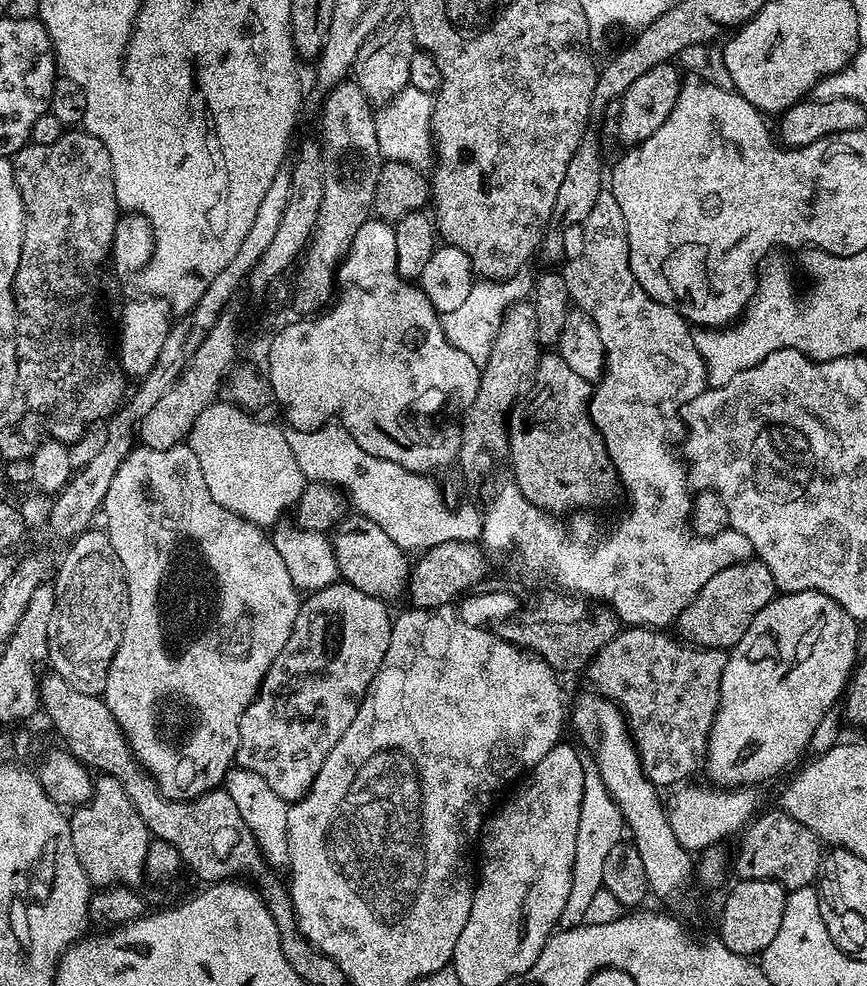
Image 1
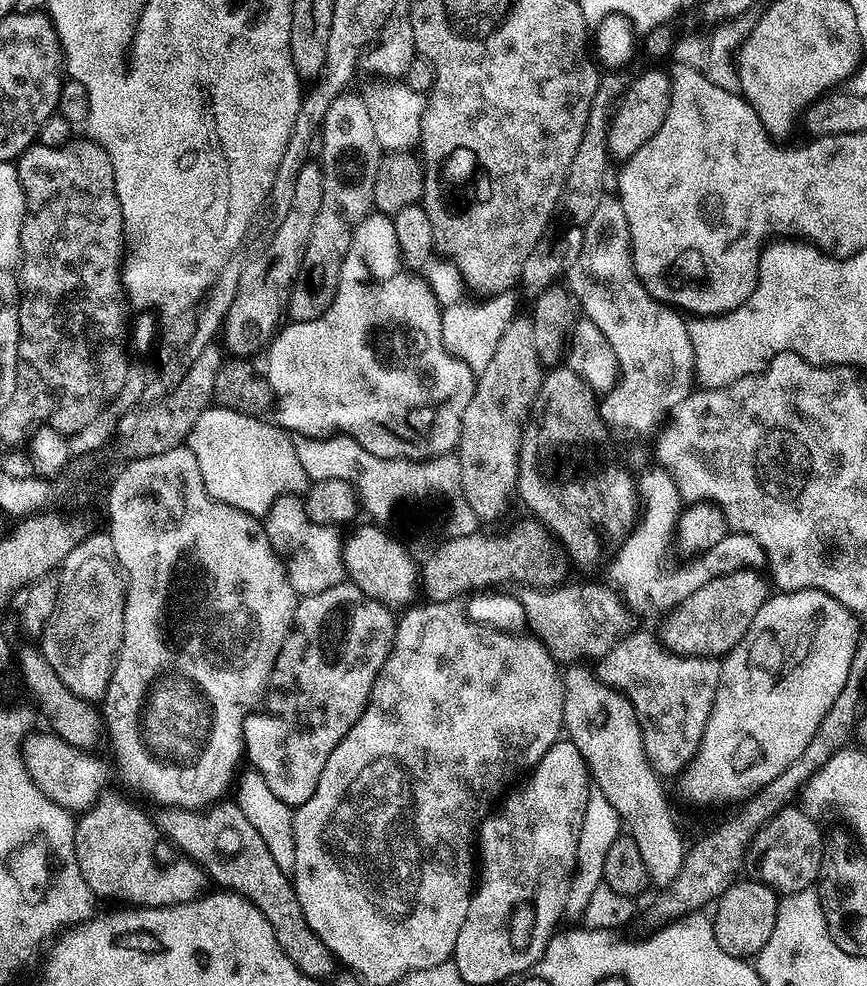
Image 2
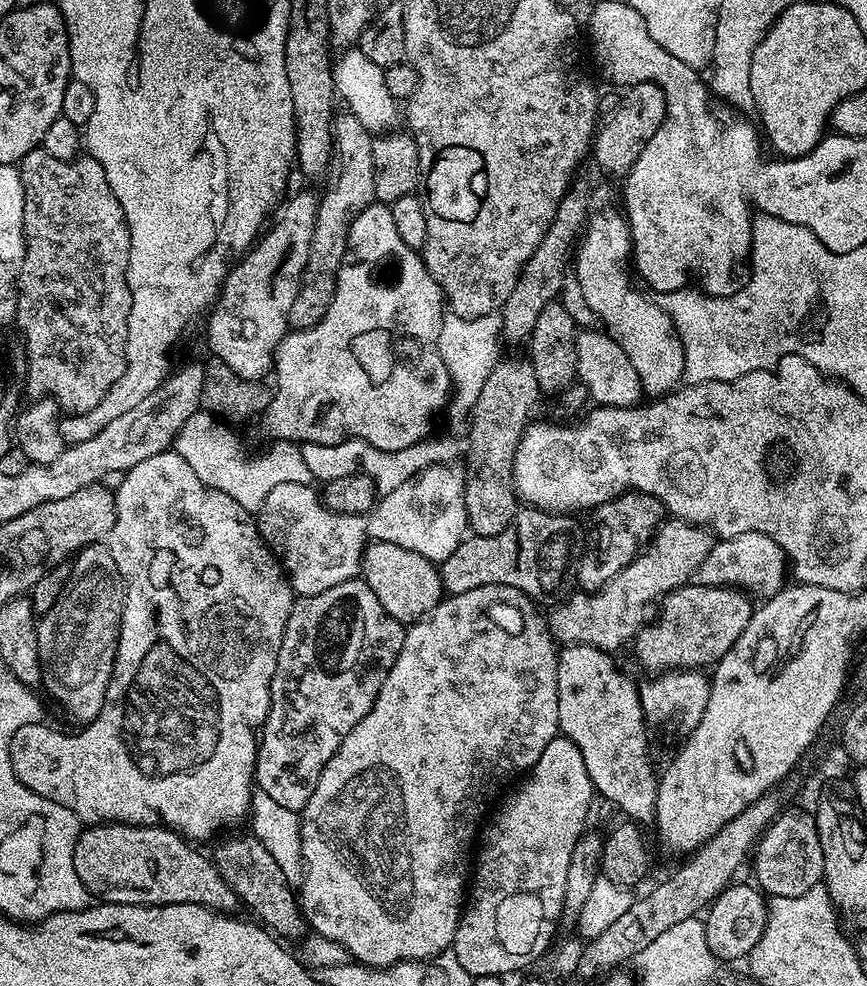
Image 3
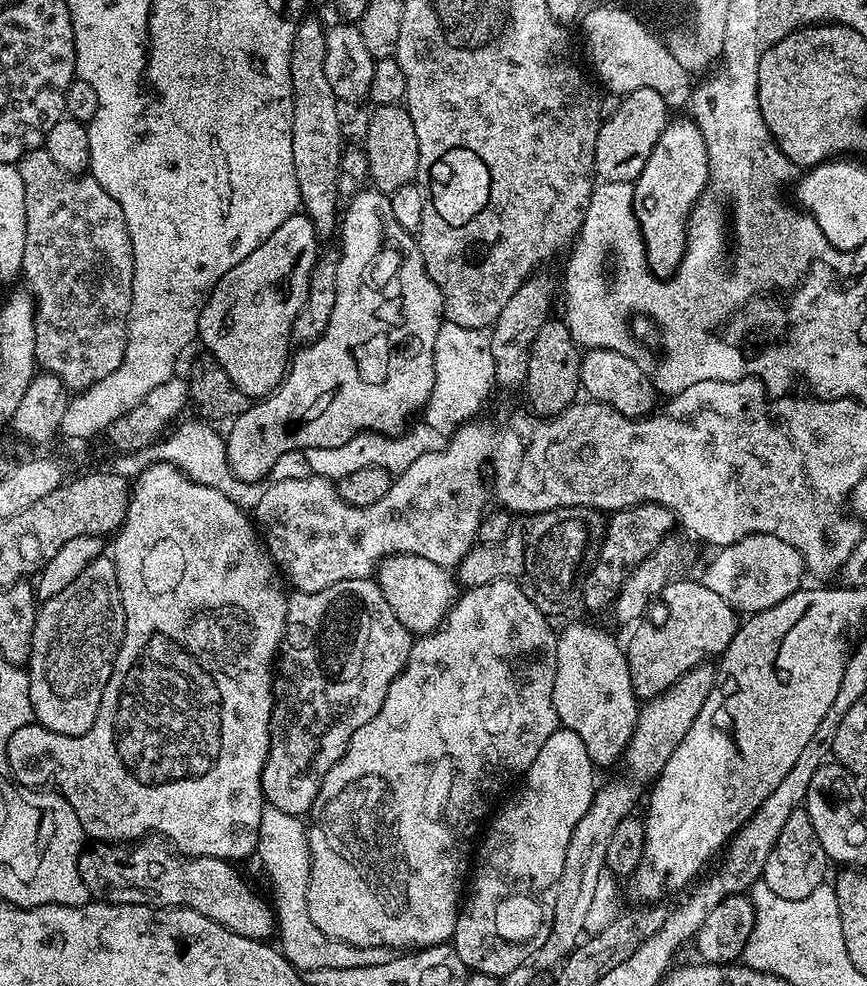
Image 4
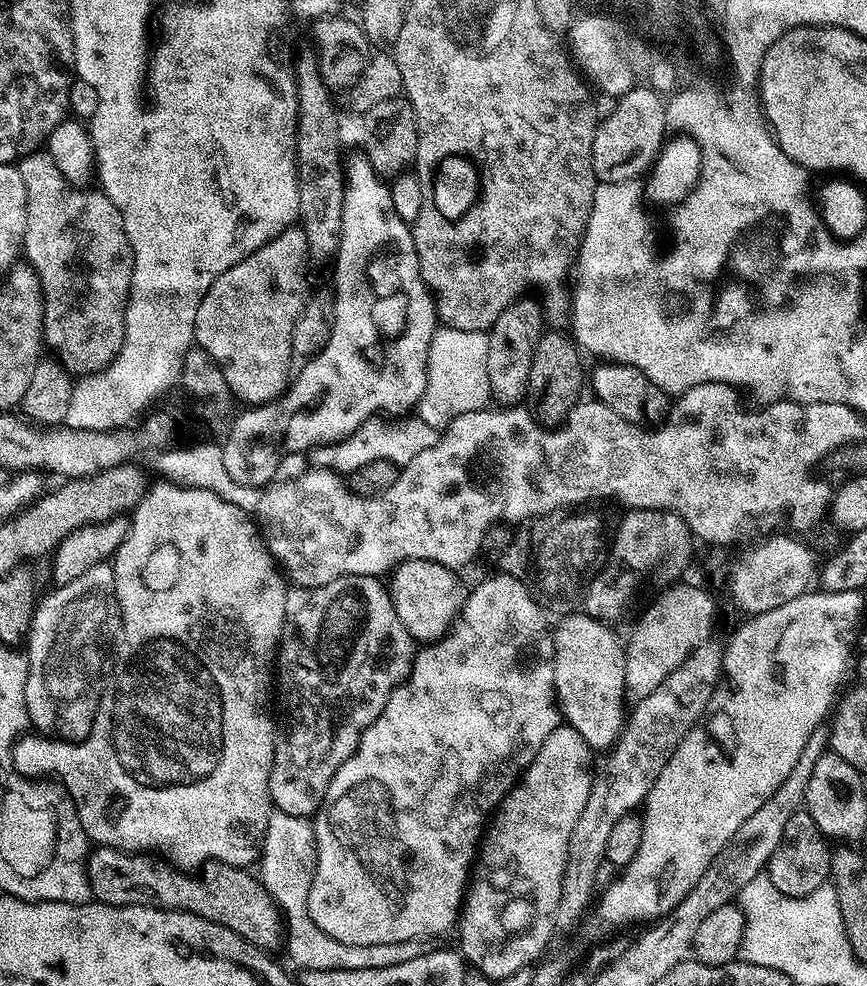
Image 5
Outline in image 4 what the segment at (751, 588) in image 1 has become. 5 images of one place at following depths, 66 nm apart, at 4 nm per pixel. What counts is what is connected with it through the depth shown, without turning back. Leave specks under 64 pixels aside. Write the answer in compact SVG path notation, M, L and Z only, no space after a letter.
M699 579L670 581L659 592L658 602L660 608L653 607L650 615L631 629L633 632L628 644L626 640L632 689L644 702L666 691L679 676L705 658L712 658L708 656L719 657L730 646L738 627L736 609Z

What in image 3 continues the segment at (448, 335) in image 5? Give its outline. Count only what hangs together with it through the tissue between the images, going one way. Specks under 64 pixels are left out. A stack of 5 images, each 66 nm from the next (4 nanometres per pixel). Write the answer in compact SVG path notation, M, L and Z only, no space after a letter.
M445 315L442 330L438 334L438 350L452 379L452 394L446 405L450 427L463 429L467 425L472 407L478 402L478 394L482 394L482 386L486 386L486 378L490 378L490 370L494 370L496 361L501 359L500 344L502 345L502 322L499 315L474 320Z

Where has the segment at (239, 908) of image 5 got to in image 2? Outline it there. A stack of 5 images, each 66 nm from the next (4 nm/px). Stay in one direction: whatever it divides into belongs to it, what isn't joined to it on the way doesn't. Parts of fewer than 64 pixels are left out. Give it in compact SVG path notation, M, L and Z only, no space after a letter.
M101 795L100 799L76 820L74 830L74 854L78 858L78 870L82 878L86 878L86 886L90 886L93 896L124 900L120 902L128 906L161 908L194 902L209 891L208 873L199 868L193 860L179 858L180 860L172 860L169 864L159 864L156 861L156 843L162 840L162 833L153 817L151 820L142 809L135 808L120 796L108 795Z

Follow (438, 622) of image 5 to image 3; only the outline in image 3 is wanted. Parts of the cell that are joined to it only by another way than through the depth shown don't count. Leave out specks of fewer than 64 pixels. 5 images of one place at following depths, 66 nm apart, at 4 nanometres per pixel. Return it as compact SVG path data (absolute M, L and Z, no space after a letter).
M377 540L369 543L368 547L364 549L362 579L370 586L370 590L374 590L378 602L382 602L382 610L386 610L386 614L390 614L390 618L394 618L405 626L414 624L422 617L430 615L446 595L443 582L440 580L439 567L432 561L422 558L422 554L414 554L414 550L406 550L394 542Z

